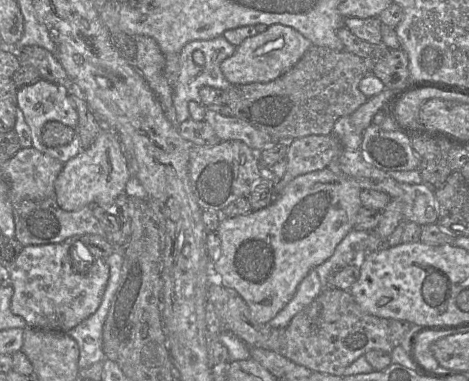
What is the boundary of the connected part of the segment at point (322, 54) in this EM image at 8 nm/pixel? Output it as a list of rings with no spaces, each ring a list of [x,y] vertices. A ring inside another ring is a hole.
[[[312,45],[285,74],[267,83],[231,85],[227,90],[227,105],[237,117],[270,135],[279,143],[288,143],[309,135],[329,135],[337,119],[352,115],[367,97],[360,91],[360,81],[368,74],[368,61],[348,52]]]

